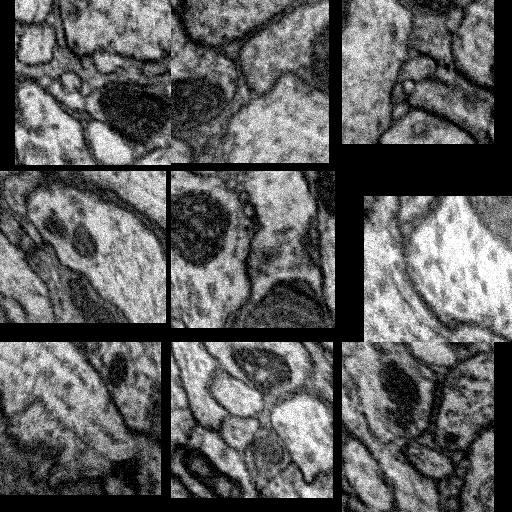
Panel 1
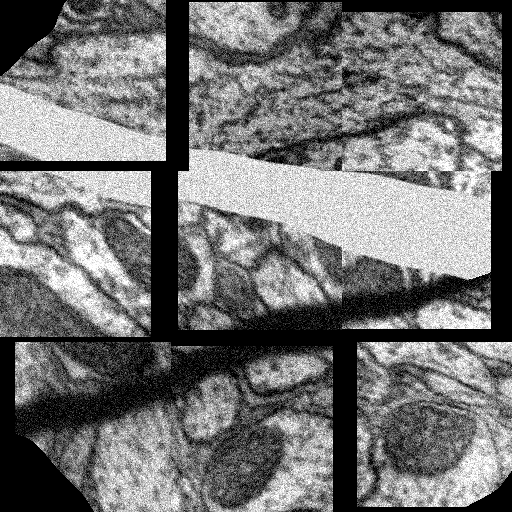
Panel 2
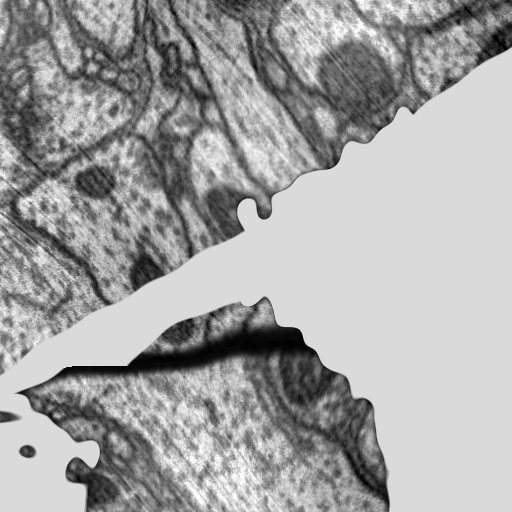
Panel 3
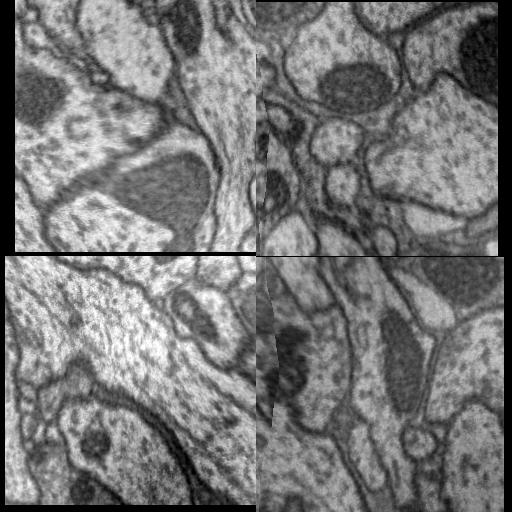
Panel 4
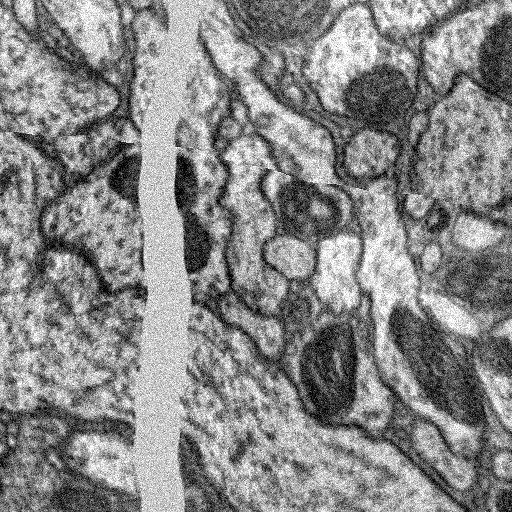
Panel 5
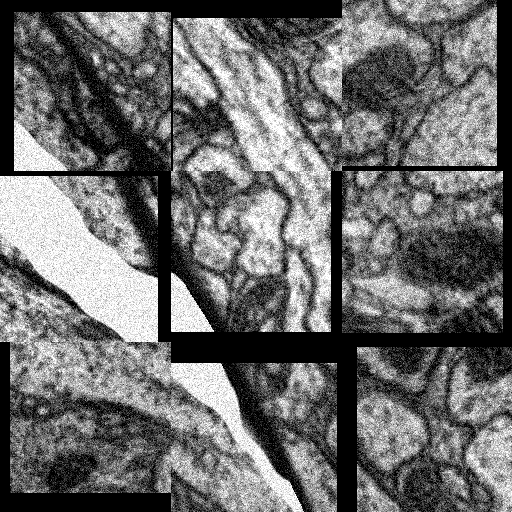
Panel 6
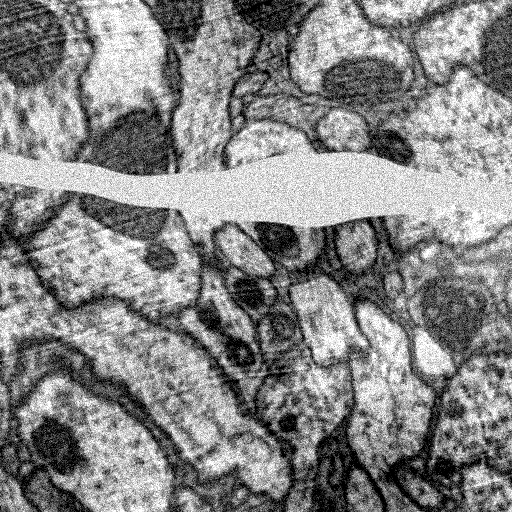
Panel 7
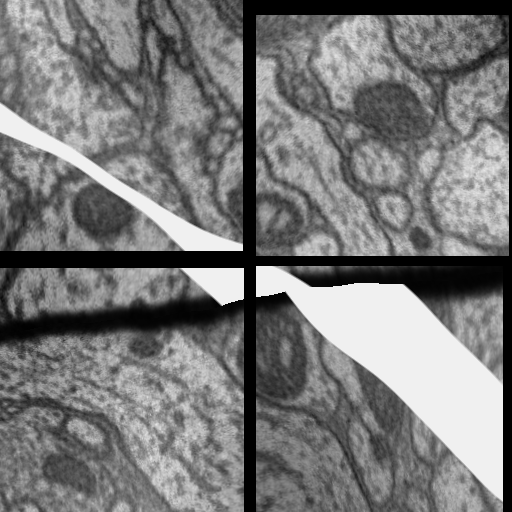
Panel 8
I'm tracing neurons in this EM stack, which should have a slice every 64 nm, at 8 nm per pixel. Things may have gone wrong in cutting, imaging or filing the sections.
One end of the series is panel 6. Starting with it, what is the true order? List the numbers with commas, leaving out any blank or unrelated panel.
6, 3, 8, 5, 2, 4, 1, 7

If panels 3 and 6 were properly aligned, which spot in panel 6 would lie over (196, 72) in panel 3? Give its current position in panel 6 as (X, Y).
(211, 104)

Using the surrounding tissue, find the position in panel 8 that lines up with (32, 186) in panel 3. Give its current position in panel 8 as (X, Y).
(23, 216)

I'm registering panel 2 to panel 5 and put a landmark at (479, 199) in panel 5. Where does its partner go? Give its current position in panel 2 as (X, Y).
(111, 441)

